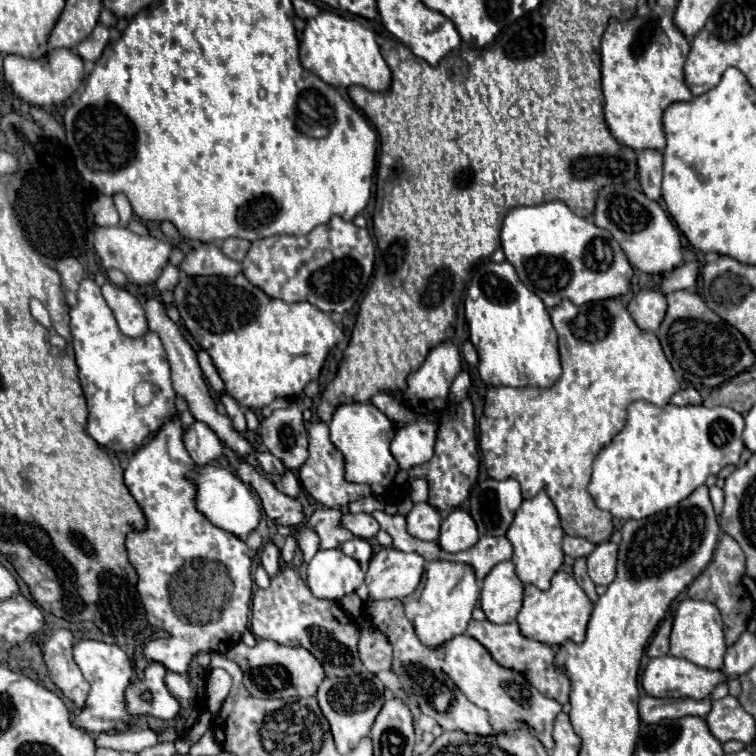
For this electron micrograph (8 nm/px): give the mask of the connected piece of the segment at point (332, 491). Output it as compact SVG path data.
M312 422L308 428L308 438L310 438L310 456L306 464L300 468L298 476L302 482L302 488L320 504L328 508L342 508L352 500L368 498L372 496L372 488L368 484L352 484L344 478L344 456L342 452L330 442L328 434L328 424L324 422Z

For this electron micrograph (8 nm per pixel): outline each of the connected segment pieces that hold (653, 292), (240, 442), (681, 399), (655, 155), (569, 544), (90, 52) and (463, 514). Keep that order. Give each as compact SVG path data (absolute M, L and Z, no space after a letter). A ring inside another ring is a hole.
M656 288L640 290L628 304L628 312L642 330L656 332L666 316L666 296Z
M150 296L150 298L146 298L144 308L146 308L146 318L148 318L148 324L150 324L150 330L156 332L156 334L160 336L160 340L162 340L166 352L168 352L168 360L170 360L170 366L172 366L172 382L174 382L174 390L176 390L178 396L186 398L192 416L194 416L196 420L202 420L202 422L210 424L210 428L214 428L216 436L218 436L222 442L226 442L234 452L238 452L238 454L250 454L250 452L254 452L256 458L260 460L260 464L262 464L262 468L264 468L266 474L284 474L286 468L284 468L284 464L282 464L276 456L272 456L270 452L256 452L256 450L252 448L252 444L246 440L246 436L240 434L240 432L236 432L236 430L232 428L230 418L216 412L214 402L212 402L212 398L210 398L210 394L208 394L206 380L204 380L202 370L200 370L200 366L198 366L196 352L194 352L192 346L184 340L184 336L180 334L178 326L166 316L166 312L164 312L164 308L162 308L162 302L160 302L158 298Z
M684 388L684 390L676 392L676 394L670 398L670 404L676 404L676 406L702 404L702 398L700 398L700 394L698 394L694 388Z
M640 150L638 152L638 178L644 188L644 194L650 200L658 200L662 184L662 152L658 150Z
M564 536L564 554L572 556L572 558L578 558L578 556L588 556L596 546L592 542L588 542L586 538L580 538L580 536Z
M96 24L94 32L78 44L76 52L78 56L84 60L84 62L96 62L100 56L102 56L102 50L104 46L110 42L110 32L108 28L104 28L102 24Z
M452 510L440 528L440 548L444 552L462 552L466 548L472 548L478 542L478 530L472 520L472 516L466 510Z

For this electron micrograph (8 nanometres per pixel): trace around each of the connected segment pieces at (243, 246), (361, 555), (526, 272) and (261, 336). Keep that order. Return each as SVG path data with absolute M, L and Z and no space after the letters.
M226 238L222 242L222 252L226 256L230 256L232 260L238 260L238 262L244 260L248 248L250 248L250 242L248 240L242 240L242 238Z
M352 538L352 540L344 542L340 548L342 548L342 552L344 552L344 554L352 556L354 560L358 560L362 566L366 566L366 564L370 562L372 548L370 548L368 540L364 540L364 538Z
M564 202L512 208L502 222L500 242L506 260L514 266L522 284L540 296L548 310L564 298L580 306L622 296L630 288L634 270L618 242L604 228L576 216Z
M182 274L174 288L174 306L178 308L194 342L210 354L212 364L226 384L226 394L230 394L240 406L254 410L268 406L274 398L296 398L302 394L304 386L318 378L328 352L344 338L342 330L322 310L308 302L288 304L284 300L270 298L260 288L252 286L244 274L234 278Z

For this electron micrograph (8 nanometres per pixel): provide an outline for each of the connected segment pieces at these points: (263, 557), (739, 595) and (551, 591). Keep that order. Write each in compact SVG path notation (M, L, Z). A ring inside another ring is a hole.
M272 542L264 544L264 546L260 548L258 556L260 556L260 562L262 562L262 566L266 568L266 572L268 572L270 576L278 574L278 568L280 568L280 564L278 564L278 562L280 562L280 550L278 550Z
M724 534L718 548L716 548L716 552L714 552L712 562L708 564L708 568L688 588L690 598L706 600L706 602L716 604L716 608L720 610L722 620L724 620L724 636L726 636L728 646L732 646L740 638L740 634L746 630L748 618L752 616L752 610L754 610L754 602L752 602L748 590L742 584L744 562L746 560L744 560L744 552L742 552L740 544L732 536Z
M558 570L552 578L552 586L546 592L530 584L524 586L524 604L522 610L518 612L518 624L522 628L522 634L550 646L560 646L566 640L582 644L592 608L594 608L592 602L588 600L586 592L576 584L574 576L564 570Z

